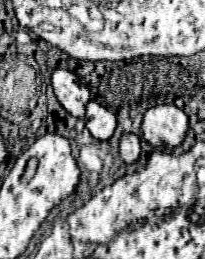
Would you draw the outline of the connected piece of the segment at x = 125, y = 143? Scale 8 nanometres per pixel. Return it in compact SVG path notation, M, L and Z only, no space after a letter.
M126 133L120 139L120 157L124 163L136 163L140 157L140 139L134 133Z

